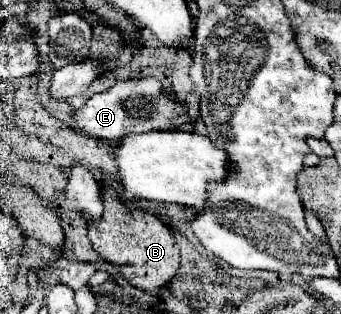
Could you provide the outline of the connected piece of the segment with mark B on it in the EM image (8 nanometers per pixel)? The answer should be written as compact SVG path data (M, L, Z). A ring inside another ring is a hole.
M112 188L102 192L104 214L100 220L88 226L92 248L98 256L118 268L118 272L138 290L158 294L158 290L174 280L180 268L180 250L172 236L172 230L150 212L132 212L124 206Z

